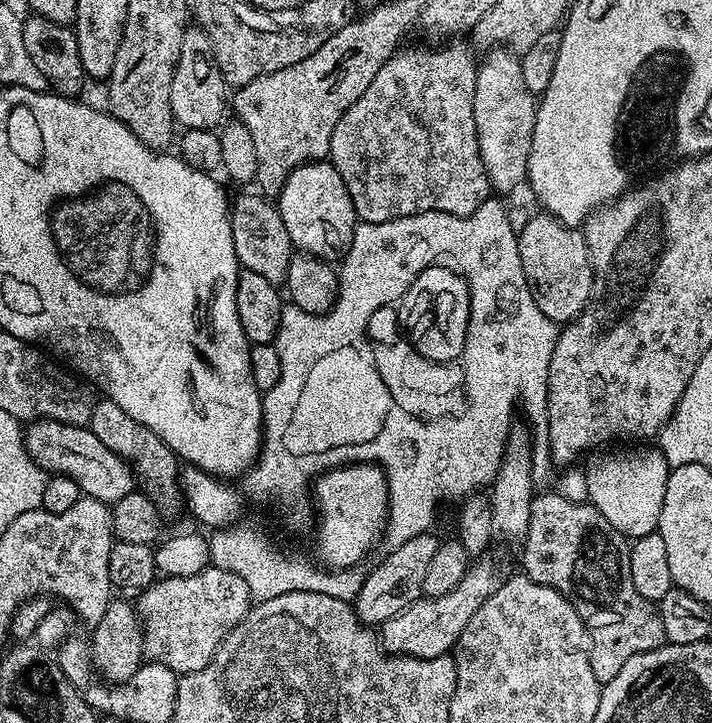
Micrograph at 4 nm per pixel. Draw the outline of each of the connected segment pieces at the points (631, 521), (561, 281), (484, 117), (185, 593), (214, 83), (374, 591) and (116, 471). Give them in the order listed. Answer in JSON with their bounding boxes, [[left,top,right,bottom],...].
[[583,446,670,538],[518,210,593,326],[474,46,537,192],[134,566,253,674],[170,26,226,129],[354,534,441,626],[23,420,134,506]]

